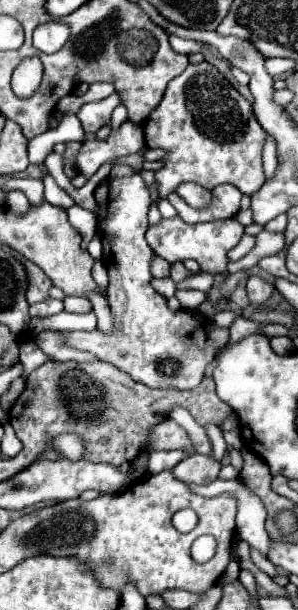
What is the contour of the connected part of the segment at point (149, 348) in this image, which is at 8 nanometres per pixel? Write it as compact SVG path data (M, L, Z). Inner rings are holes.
M135 172L125 178L105 180L95 190L95 200L99 204L99 228L103 230L103 264L109 272L107 300L113 316L113 332L105 334L99 328L91 332L61 332L65 344L91 352L149 388L197 388L207 364L229 342L229 328L217 328L191 310L181 308L173 312L167 300L153 290L151 260L155 252L145 240L151 192L141 174ZM199 326L201 332L195 332Z

